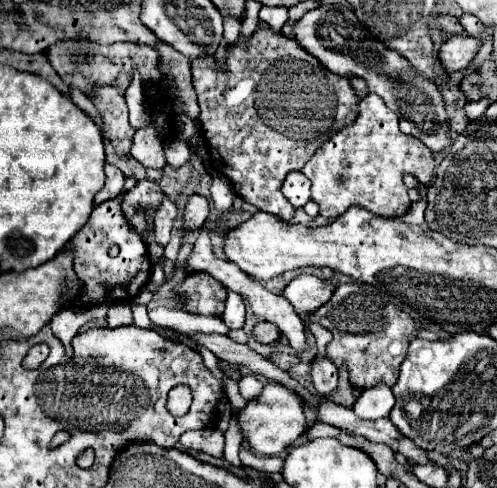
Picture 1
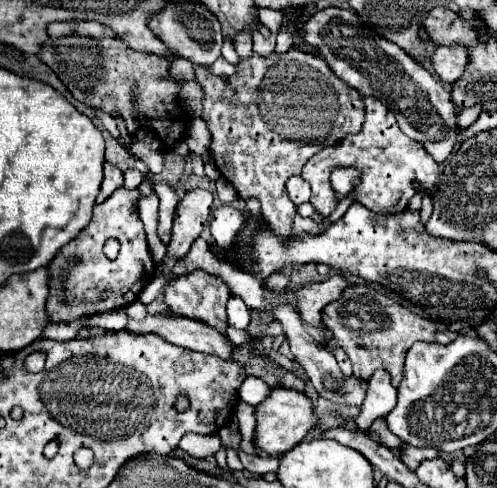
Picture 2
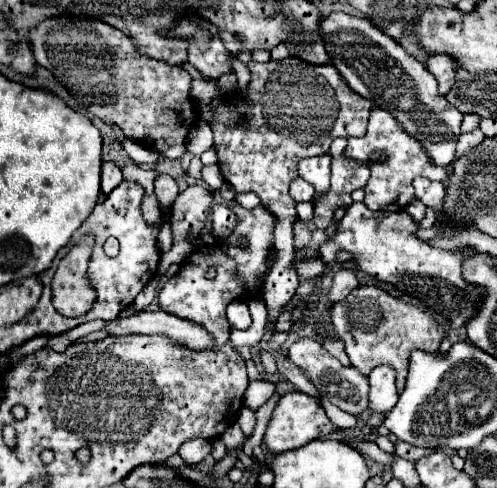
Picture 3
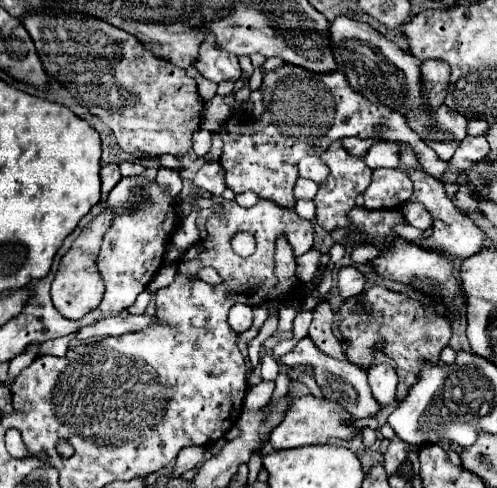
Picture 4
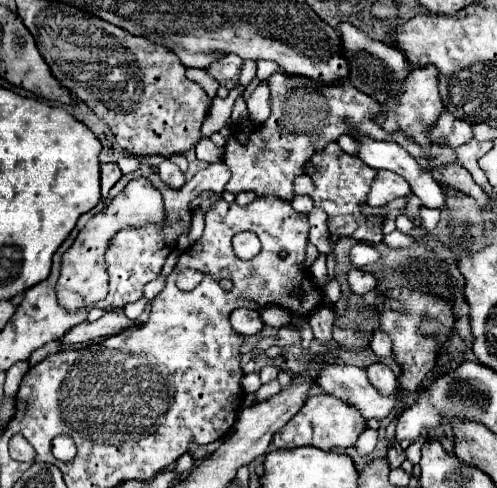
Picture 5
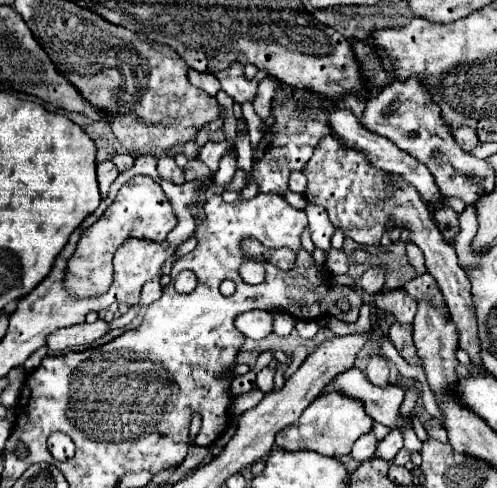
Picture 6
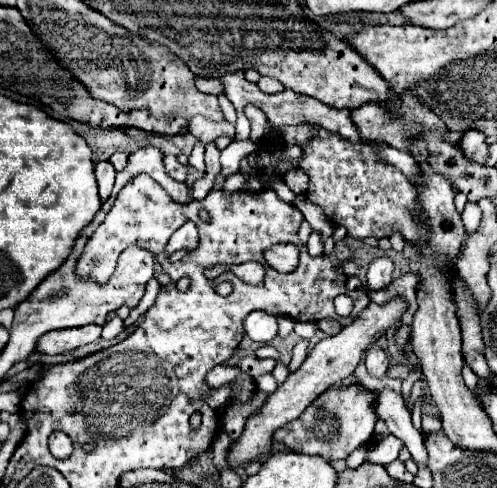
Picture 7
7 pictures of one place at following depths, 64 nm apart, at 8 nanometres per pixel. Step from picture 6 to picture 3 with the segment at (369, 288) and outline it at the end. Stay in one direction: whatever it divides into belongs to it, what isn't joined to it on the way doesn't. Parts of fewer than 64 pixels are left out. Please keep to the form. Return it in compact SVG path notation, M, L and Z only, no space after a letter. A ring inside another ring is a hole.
M340 270L334 274L332 278L332 286L328 290L328 300L330 302L336 302L336 300L344 300L344 296L348 296L348 292L352 288L358 286L358 278L356 278L356 272L354 270Z

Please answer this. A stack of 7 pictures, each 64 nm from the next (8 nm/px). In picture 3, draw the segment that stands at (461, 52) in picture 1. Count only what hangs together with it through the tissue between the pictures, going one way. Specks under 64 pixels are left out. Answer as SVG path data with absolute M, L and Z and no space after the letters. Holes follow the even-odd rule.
M436 54L428 58L428 66L426 66L438 80L438 88L440 94L446 94L452 86L454 86L454 78L456 78L456 60L448 54Z

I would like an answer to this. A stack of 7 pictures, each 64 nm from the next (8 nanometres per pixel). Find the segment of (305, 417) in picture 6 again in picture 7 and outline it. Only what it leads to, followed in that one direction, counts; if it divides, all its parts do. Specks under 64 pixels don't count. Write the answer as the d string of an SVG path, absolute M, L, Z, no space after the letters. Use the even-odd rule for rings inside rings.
M344 386L344 388L328 388L318 400L314 400L300 420L294 420L286 428L278 432L282 444L286 444L294 452L302 454L320 454L326 460L340 460L348 458L354 448L364 442L372 442L374 438L374 424L376 416L372 410L374 394L362 390L358 386Z

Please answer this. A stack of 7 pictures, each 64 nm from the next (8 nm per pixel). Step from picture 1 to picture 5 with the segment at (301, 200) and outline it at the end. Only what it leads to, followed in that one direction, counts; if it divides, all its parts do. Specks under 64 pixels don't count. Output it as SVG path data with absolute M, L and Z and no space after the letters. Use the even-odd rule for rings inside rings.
M298 176L296 184L294 184L294 194L312 194L314 190L314 182L310 176Z

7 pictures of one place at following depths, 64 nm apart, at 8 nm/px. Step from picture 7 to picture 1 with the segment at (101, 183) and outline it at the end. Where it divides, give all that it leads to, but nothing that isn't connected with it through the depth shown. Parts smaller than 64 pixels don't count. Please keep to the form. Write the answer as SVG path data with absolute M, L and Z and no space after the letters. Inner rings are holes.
M106 164L104 172L106 172L106 184L96 194L96 198L94 198L96 204L112 200L112 198L116 198L116 196L120 196L124 192L124 174L116 166L112 166L112 164Z

